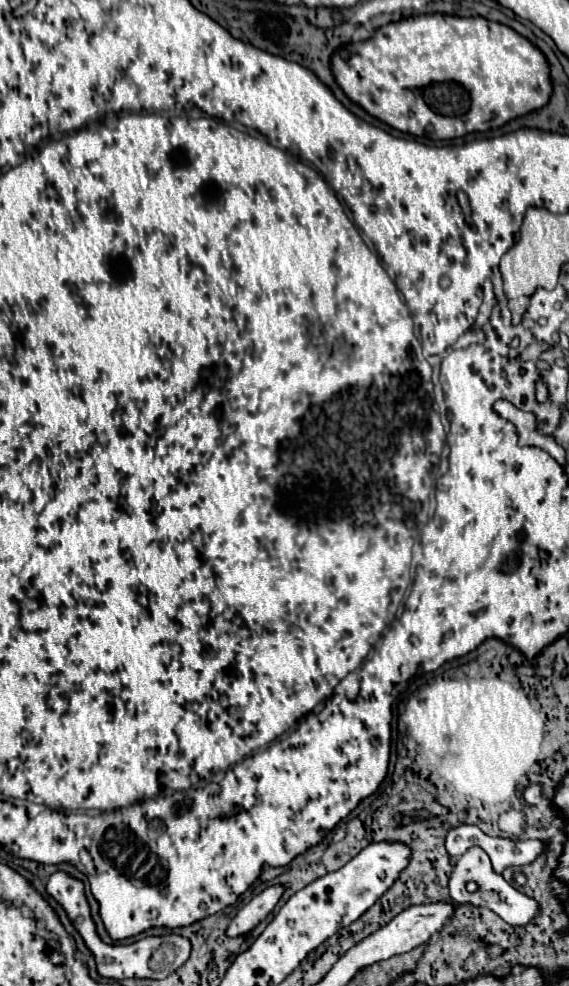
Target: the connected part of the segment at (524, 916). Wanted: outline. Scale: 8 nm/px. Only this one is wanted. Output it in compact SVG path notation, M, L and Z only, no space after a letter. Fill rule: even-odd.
M478 846L470 848L468 852L464 852L456 860L448 888L450 888L450 898L454 898L454 902L458 902L458 904L486 906L486 908L494 910L498 916L502 916L512 926L526 926L536 916L540 916L540 904L534 898L530 898L526 894L520 894L516 890L506 890L506 880L494 872L492 862L488 860L488 854L482 848L478 848ZM468 882L476 882L478 884L478 890L474 894L470 894L466 890Z

